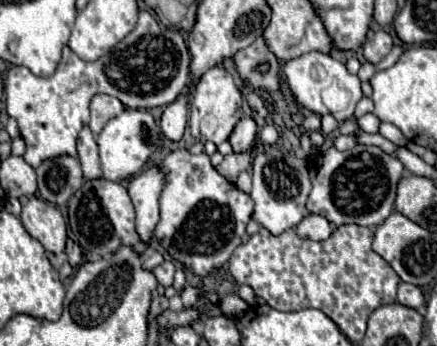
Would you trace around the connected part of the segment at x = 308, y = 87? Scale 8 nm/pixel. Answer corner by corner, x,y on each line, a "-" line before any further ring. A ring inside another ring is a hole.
311,51
307,55
301,55
297,59
287,61
283,73
285,73
287,85
291,87
299,105
303,105
303,107
307,107
319,115
331,113
339,123
353,117
355,105
363,97
359,77
351,75
341,61
333,59
331,55
319,53
319,51

